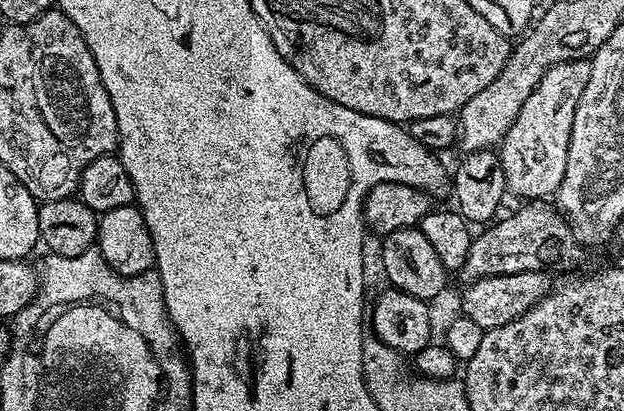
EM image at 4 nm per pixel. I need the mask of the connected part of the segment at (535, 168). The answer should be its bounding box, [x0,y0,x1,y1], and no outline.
[500,59,592,201]

